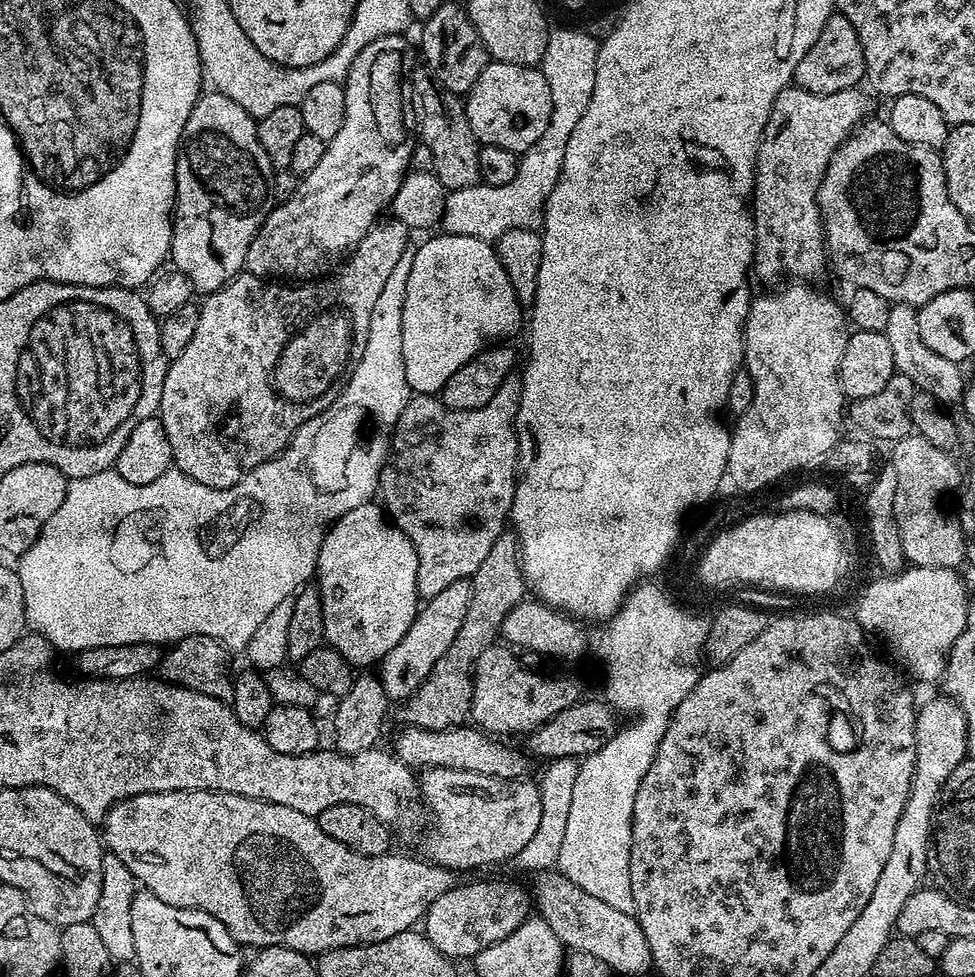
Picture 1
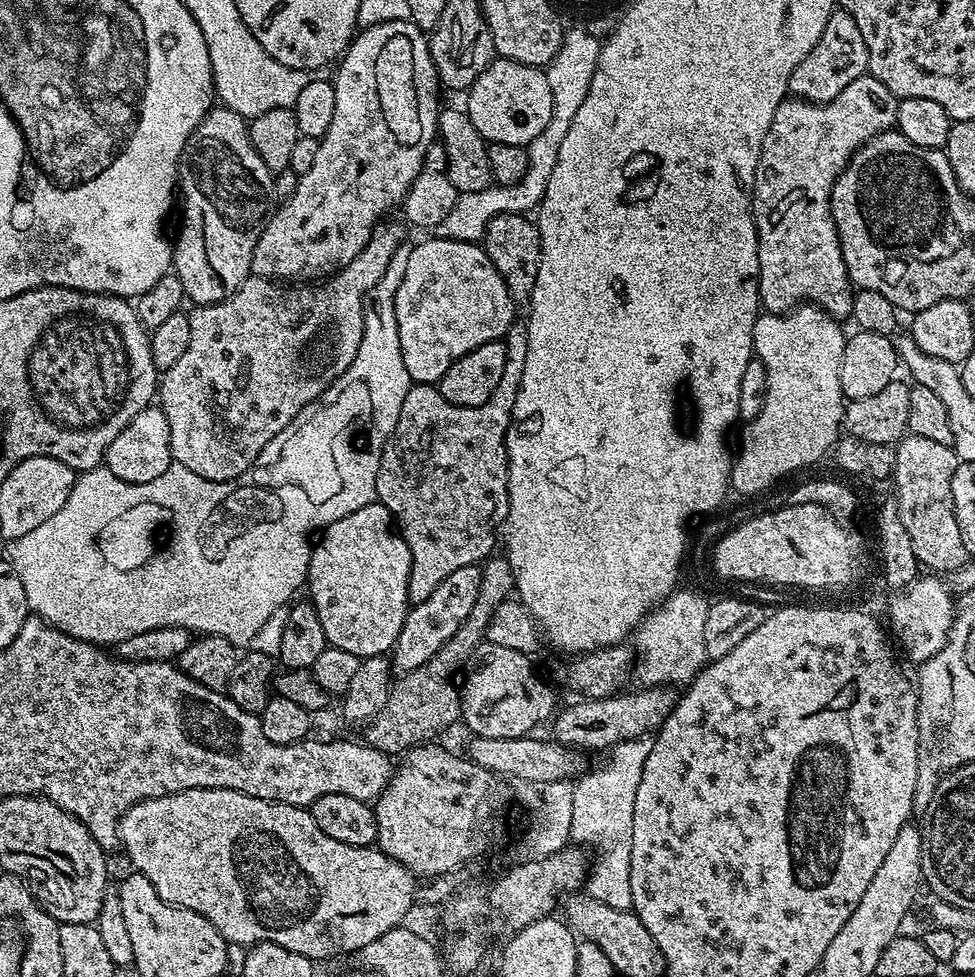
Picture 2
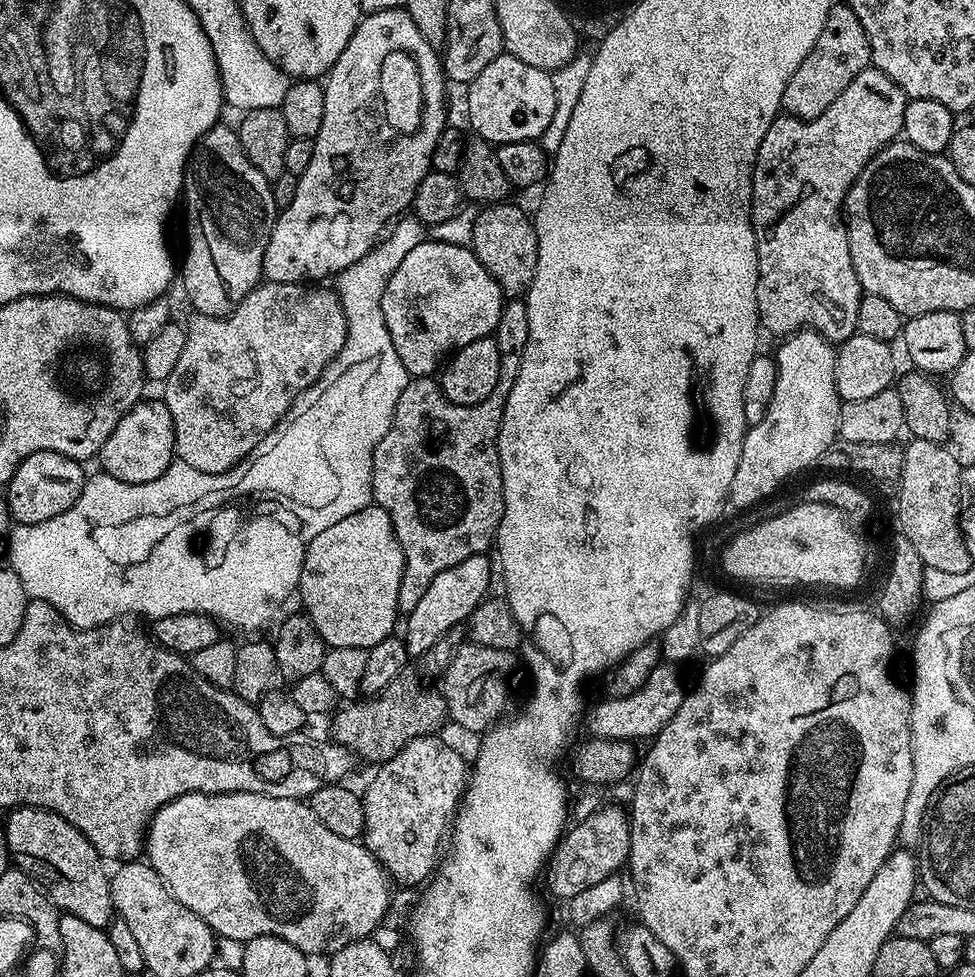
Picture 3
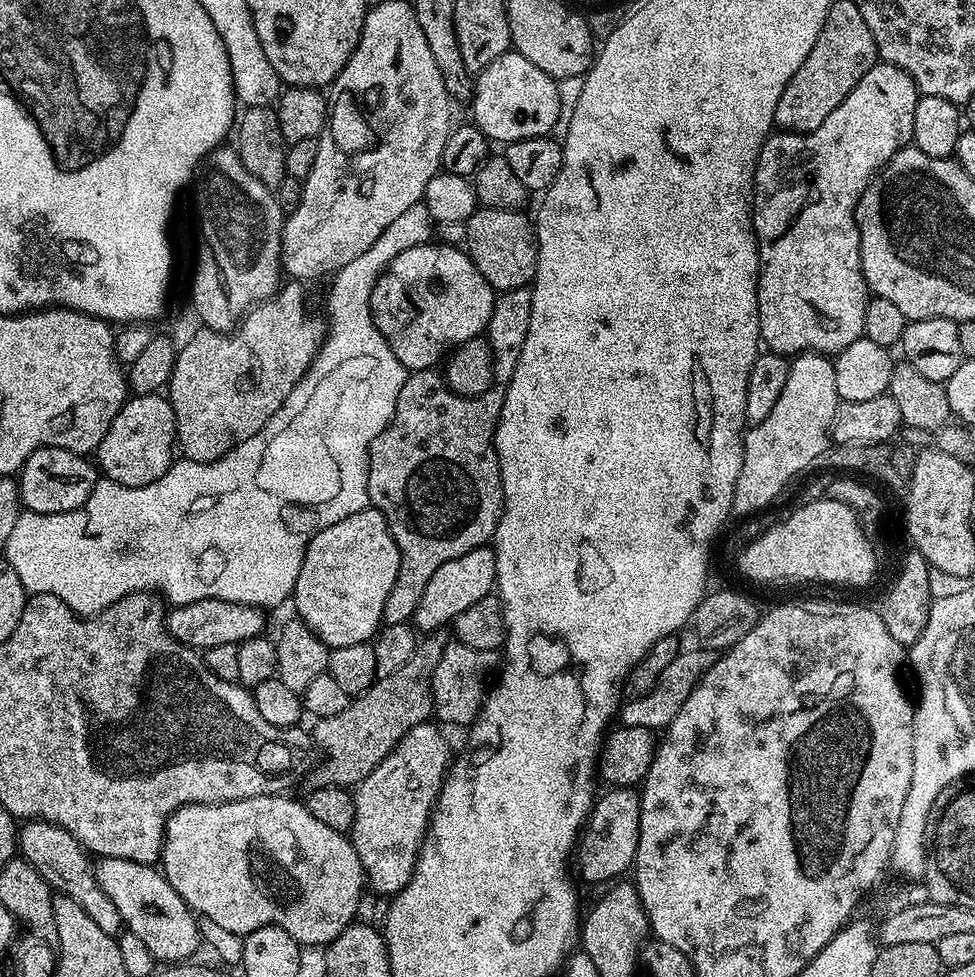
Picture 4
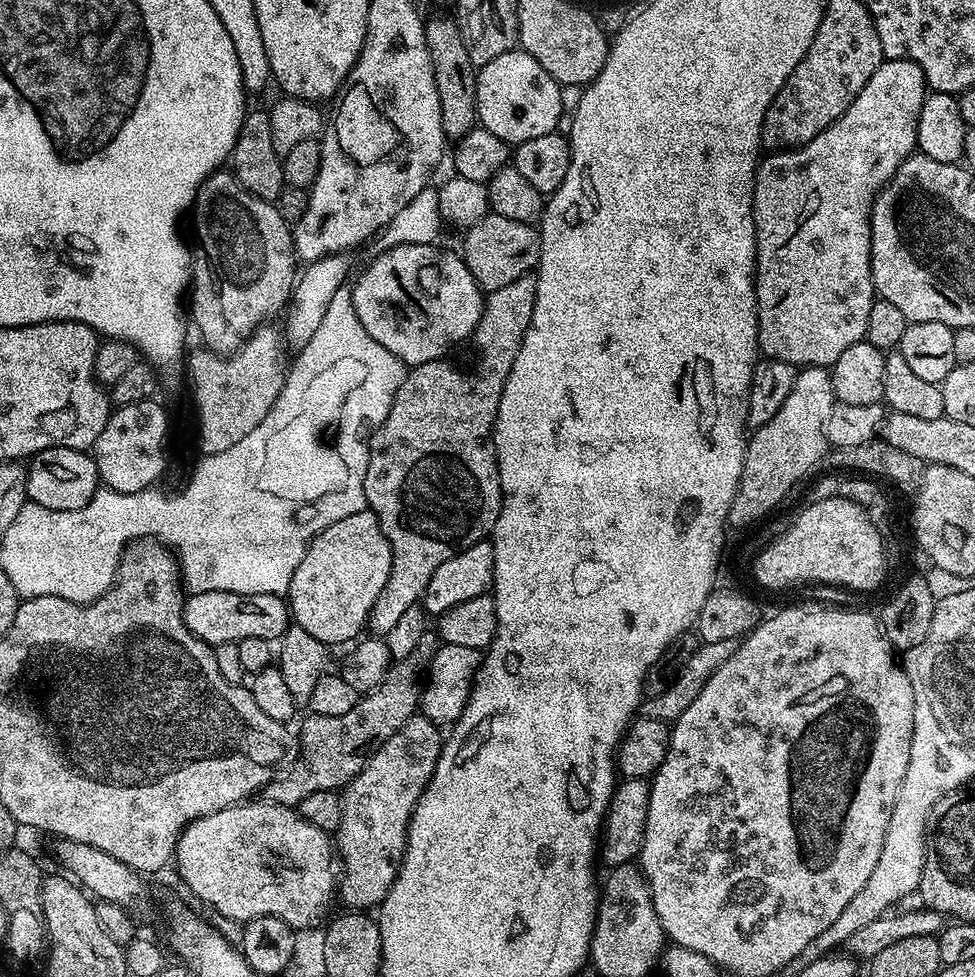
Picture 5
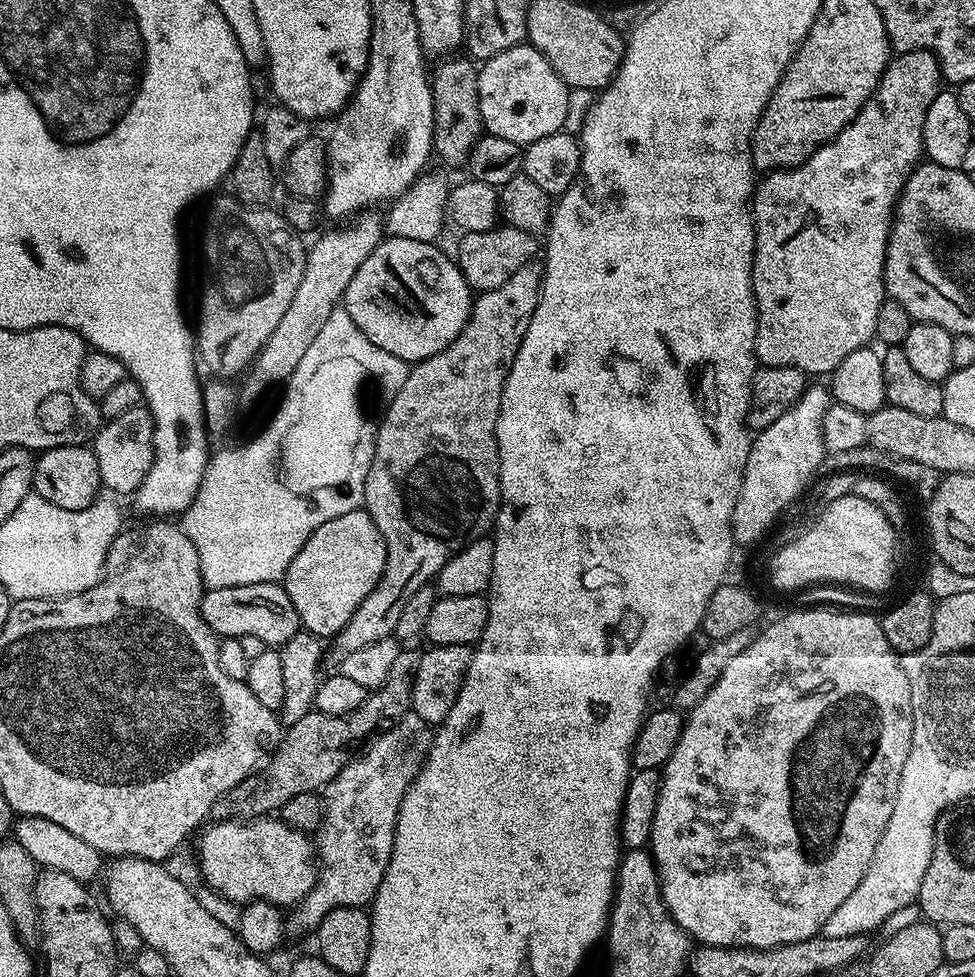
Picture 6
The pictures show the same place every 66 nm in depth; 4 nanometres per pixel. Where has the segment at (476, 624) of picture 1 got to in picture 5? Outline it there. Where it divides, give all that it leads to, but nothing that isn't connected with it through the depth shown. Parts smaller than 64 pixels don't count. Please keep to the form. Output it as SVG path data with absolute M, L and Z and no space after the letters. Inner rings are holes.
M425 630L414 651L395 661L384 681L374 691L361 695L347 714L305 715L304 725L298 731L298 755L283 775L268 783L267 799L274 804L299 806L302 798L318 794L318 790L336 792L349 784L366 767L374 749L383 746L406 726L409 718L417 715L422 681L436 653L437 640L435 631Z

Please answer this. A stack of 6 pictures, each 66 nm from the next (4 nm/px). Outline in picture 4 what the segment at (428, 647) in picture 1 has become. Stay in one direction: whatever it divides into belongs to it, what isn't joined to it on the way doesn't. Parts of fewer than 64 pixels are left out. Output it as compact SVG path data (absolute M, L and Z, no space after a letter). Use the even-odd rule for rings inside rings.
M491 547L475 548L470 550L470 554L462 554L462 558L450 558L450 562L438 566L430 582L426 582L426 590L422 590L422 599L418 602L411 623L424 634L447 629L458 614L462 614L462 610L493 595L495 586L496 554Z

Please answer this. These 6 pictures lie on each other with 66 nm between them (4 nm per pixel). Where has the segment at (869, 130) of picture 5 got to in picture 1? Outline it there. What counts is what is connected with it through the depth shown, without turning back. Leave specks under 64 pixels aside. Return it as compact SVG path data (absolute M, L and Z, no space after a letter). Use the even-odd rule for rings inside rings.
M795 86L783 88L774 98L766 130L760 139L756 155L756 181L752 184L750 211L756 231L756 258L754 272L758 277L772 280L785 272L792 282L812 282L815 276L824 272L829 263L824 242L824 223L816 195L830 158L840 149L841 144L852 135L854 129L865 119L864 96L859 87L838 90L838 94L810 94Z

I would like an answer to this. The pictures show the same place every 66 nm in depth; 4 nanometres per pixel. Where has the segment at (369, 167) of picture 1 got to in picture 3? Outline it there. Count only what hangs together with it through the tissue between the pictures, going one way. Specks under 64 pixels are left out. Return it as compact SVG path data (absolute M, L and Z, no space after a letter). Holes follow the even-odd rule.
M401 6L378 10L367 13L361 19L360 25L356 27L350 38L350 42L346 42L346 50L342 50L338 62L334 62L334 66L328 71L327 77L323 81L326 110L322 113L322 126L312 140L314 154L310 158L310 166L306 166L304 173L298 177L298 194L294 194L294 202L290 202L290 206L279 209L276 224L272 228L270 242L266 246L266 254L264 255L263 279L265 281L274 284L302 284L305 282L324 282L327 281L324 280L327 276L335 278L339 276L342 270L354 266L354 262L358 262L369 250L375 248L385 229L397 217L411 209L412 199L416 197L418 186L425 174L431 169L434 146L438 146L440 135L446 127L446 121L444 121L444 84L446 85L444 65L437 49L433 48L430 42L426 42L426 38L422 38L418 26L414 26L414 18L410 18L410 14L405 8Z

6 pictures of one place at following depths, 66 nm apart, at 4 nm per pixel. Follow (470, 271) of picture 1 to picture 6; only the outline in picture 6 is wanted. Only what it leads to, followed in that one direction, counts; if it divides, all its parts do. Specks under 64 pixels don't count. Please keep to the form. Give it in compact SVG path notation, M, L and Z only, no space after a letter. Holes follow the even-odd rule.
M388 236L380 241L370 258L358 266L358 274L350 278L350 286L346 286L344 291L342 308L350 314L354 326L358 326L358 330L362 330L362 334L366 334L374 346L382 346L382 350L394 354L394 358L399 360L425 360L438 354L438 350L446 350L446 346L450 346L450 342L462 334L468 316L472 313L474 293L459 263L455 259L448 260L447 254L436 247L440 246L414 242L414 238Z

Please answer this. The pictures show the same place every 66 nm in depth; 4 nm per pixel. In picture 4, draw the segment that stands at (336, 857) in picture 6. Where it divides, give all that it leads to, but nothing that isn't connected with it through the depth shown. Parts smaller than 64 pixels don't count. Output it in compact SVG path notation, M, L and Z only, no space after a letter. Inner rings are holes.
M425 722L414 726L382 758L374 770L354 788L354 822L350 829L350 839L358 858L364 867L366 884L380 896L391 898L410 882L410 878L416 873L416 859L420 853L420 847L424 844L424 836L428 832L428 822L432 819L432 809L436 806L436 800L440 796L440 788L444 785L444 778L450 767L450 755L448 756L448 740L439 732L441 729L435 723Z

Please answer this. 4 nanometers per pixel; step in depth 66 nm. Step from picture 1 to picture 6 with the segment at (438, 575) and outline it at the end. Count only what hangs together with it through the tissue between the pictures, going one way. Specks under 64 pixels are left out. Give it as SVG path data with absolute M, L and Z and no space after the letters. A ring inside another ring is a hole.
M533 262L522 266L522 270L510 274L510 278L506 278L506 282L502 282L502 286L498 286L489 292L479 293L473 299L472 313L468 316L462 334L458 334L458 338L454 338L454 342L450 342L450 346L446 346L446 350L438 350L438 354L434 354L430 358L415 361L409 367L406 382L402 382L398 394L394 394L391 400L387 401L385 408L388 409L385 412L383 409L378 420L376 449L372 455L370 470L366 474L363 506L363 511L368 512L370 518L374 518L374 526L378 526L378 530L386 542L386 566L382 578L374 586L374 590L370 594L366 594L366 598L362 598L362 606L358 606L358 610L354 610L354 618L350 618L348 626L340 631L338 643L340 643L341 653L347 654L362 646L370 646L370 642L389 639L395 633L398 617L402 614L406 602L414 594L414 590L418 590L423 584L429 583L439 574L442 566L446 566L446 562L450 562L450 558L454 558L454 554L462 551L472 540L481 539L487 533L484 531L487 528L489 531L495 525L496 511L500 508L500 459L496 445L496 423L502 406L502 390L506 386L510 366L514 366L514 358L518 358L518 350L522 346L526 326L530 326L530 318L534 318L534 310L538 306L540 287L543 281L543 267L539 263Z

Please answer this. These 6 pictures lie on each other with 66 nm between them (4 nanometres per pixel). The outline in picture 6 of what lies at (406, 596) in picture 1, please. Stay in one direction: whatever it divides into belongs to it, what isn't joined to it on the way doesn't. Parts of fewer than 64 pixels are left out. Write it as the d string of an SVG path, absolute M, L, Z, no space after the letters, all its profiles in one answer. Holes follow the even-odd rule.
M366 511L342 514L322 522L306 546L294 554L294 562L286 570L282 586L298 610L303 631L321 638L339 637L340 631L354 618L354 610L362 606L362 598L374 590L386 566L386 542L374 526L374 518Z

